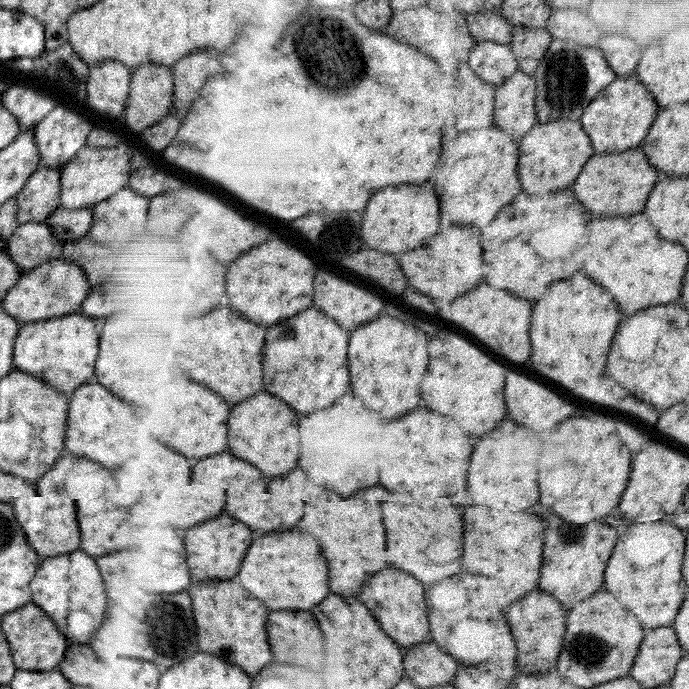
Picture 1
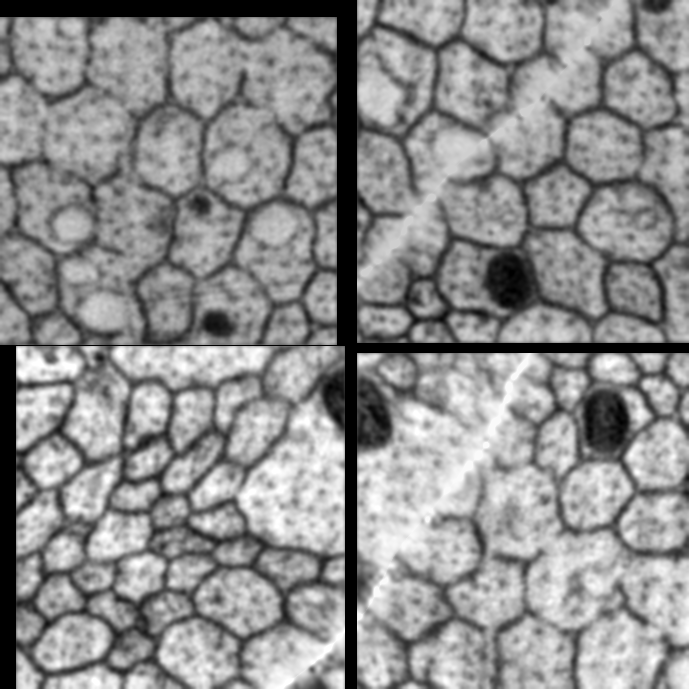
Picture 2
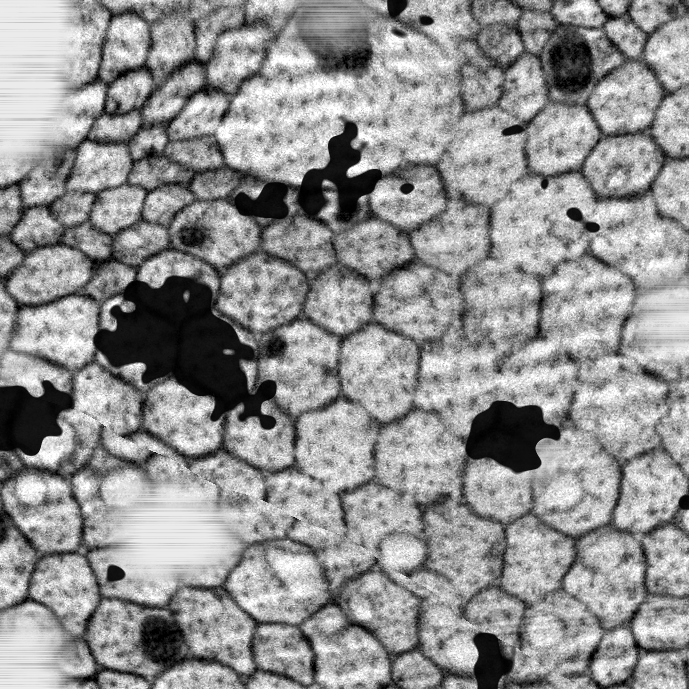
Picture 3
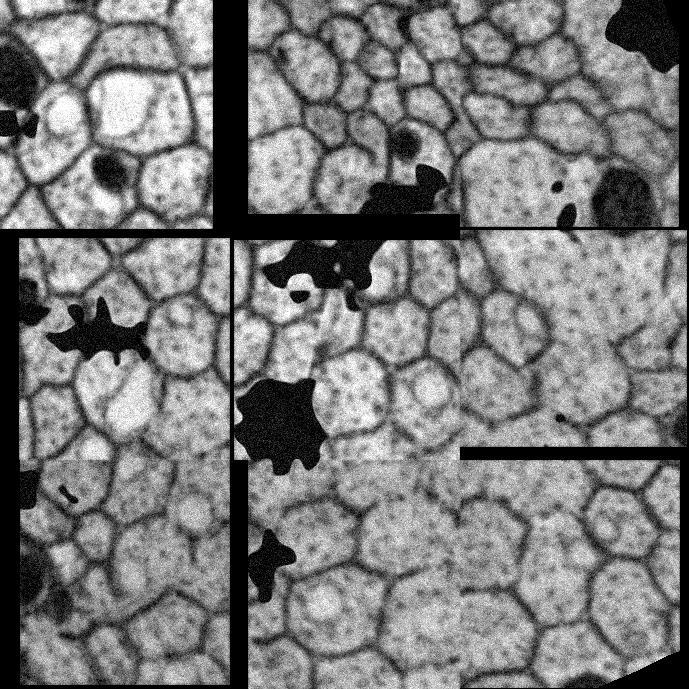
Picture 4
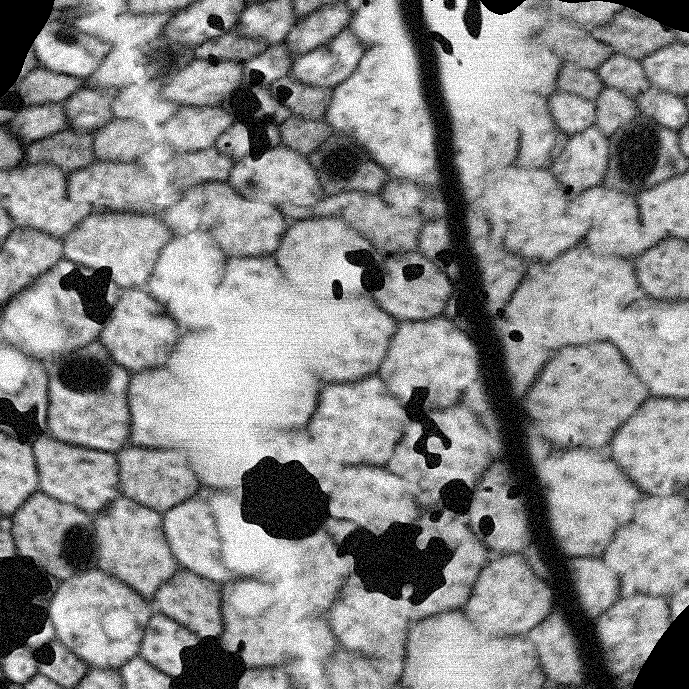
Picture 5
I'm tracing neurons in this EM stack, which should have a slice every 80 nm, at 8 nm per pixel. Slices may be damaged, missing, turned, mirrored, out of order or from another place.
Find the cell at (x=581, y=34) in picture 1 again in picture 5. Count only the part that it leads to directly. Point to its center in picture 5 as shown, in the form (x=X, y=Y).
(x=667, y=108)

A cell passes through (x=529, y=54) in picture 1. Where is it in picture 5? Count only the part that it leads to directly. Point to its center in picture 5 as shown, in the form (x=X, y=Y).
(x=615, y=110)

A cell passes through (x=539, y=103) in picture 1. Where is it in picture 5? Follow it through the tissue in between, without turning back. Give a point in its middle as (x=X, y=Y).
(x=646, y=155)

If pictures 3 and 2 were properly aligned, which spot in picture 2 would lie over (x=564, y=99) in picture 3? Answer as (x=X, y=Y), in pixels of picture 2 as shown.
(x=600, y=450)

